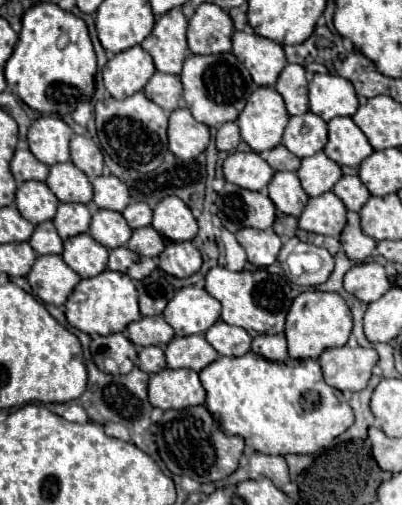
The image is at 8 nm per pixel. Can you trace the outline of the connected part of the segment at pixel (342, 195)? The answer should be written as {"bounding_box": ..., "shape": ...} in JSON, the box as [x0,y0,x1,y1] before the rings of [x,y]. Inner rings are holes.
{"bounding_box":[333,175,371,211],"shape":[[[343,175],[335,183],[333,193],[345,203],[349,211],[359,211],[365,205],[365,201],[371,197],[371,193],[367,191],[367,187],[361,183],[357,175]]]}

